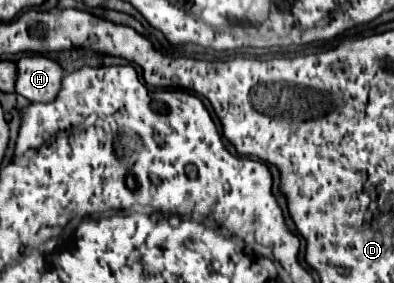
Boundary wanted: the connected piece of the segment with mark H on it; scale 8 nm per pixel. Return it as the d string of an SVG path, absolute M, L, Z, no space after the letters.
M24 56L18 62L16 92L30 102L52 102L64 78L60 64L46 56Z

